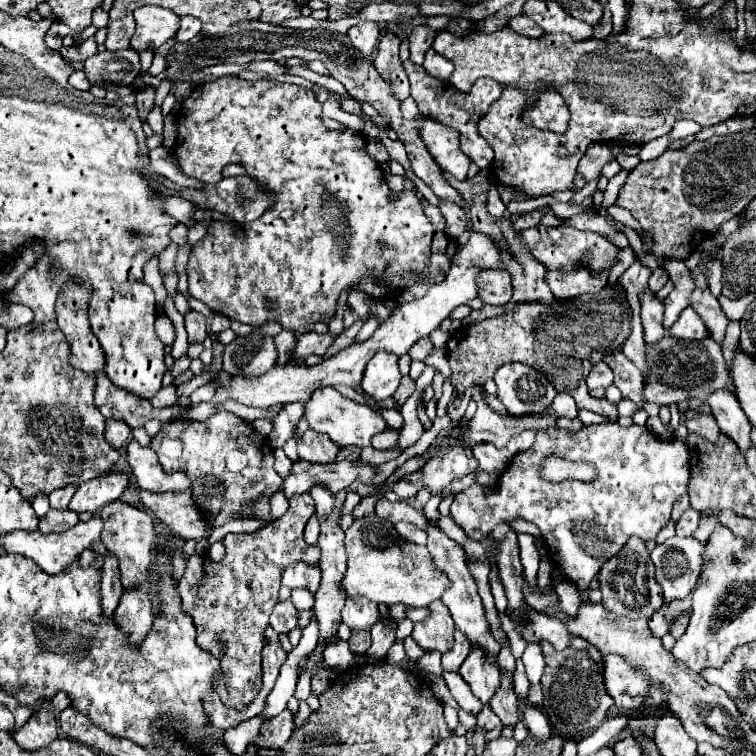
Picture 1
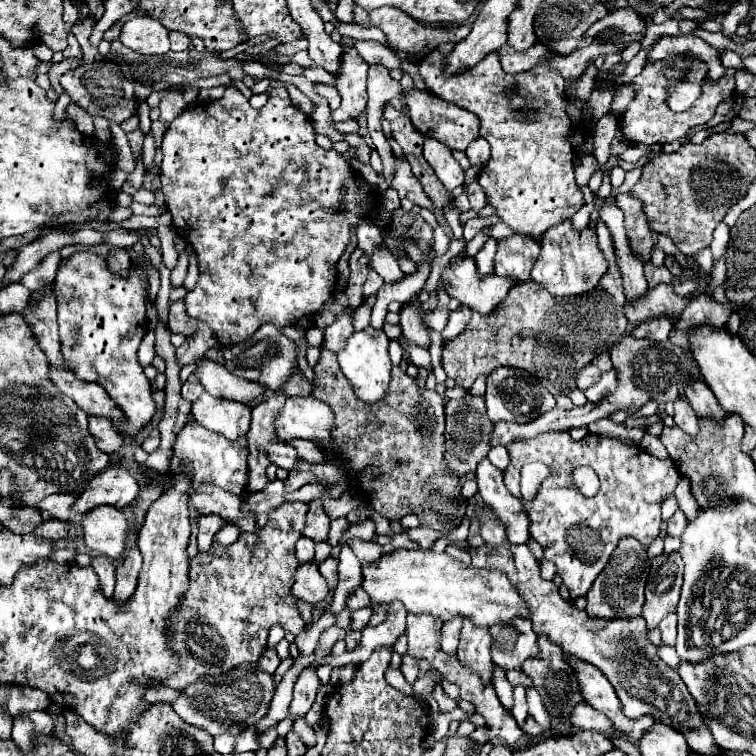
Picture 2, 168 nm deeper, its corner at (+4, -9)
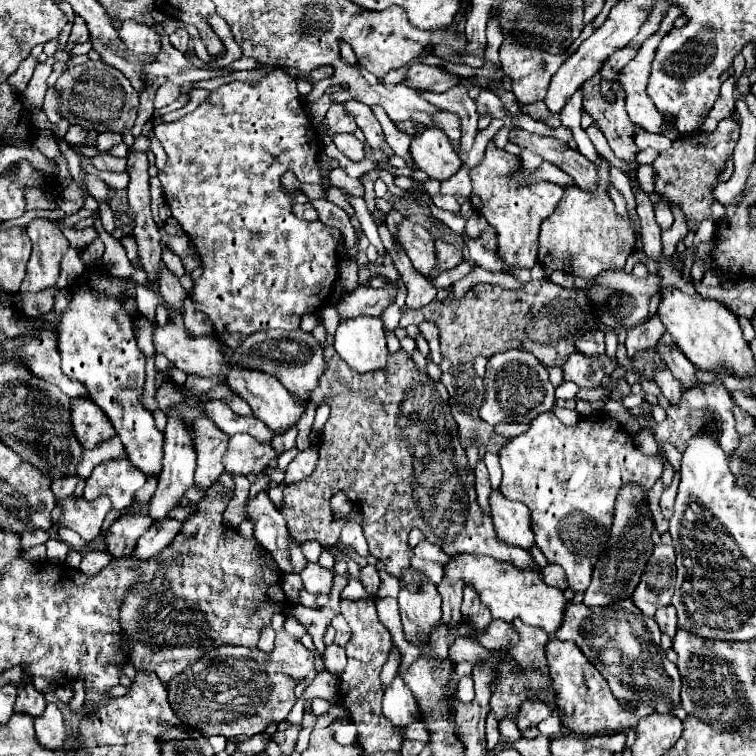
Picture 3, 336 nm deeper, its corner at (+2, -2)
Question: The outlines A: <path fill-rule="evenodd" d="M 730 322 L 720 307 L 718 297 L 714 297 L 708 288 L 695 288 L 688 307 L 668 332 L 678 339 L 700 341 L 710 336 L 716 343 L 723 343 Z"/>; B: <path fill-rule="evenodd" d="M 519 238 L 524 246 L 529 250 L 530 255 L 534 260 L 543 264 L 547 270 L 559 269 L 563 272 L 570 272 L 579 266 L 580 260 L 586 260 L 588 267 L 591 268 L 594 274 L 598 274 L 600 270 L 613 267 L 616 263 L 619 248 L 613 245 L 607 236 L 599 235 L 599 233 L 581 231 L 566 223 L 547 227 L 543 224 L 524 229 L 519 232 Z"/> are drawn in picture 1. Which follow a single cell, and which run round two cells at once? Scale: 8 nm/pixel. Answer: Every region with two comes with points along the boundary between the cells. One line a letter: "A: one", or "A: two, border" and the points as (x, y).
A: two, border (688, 306), (697, 314), (710, 335)
B: one

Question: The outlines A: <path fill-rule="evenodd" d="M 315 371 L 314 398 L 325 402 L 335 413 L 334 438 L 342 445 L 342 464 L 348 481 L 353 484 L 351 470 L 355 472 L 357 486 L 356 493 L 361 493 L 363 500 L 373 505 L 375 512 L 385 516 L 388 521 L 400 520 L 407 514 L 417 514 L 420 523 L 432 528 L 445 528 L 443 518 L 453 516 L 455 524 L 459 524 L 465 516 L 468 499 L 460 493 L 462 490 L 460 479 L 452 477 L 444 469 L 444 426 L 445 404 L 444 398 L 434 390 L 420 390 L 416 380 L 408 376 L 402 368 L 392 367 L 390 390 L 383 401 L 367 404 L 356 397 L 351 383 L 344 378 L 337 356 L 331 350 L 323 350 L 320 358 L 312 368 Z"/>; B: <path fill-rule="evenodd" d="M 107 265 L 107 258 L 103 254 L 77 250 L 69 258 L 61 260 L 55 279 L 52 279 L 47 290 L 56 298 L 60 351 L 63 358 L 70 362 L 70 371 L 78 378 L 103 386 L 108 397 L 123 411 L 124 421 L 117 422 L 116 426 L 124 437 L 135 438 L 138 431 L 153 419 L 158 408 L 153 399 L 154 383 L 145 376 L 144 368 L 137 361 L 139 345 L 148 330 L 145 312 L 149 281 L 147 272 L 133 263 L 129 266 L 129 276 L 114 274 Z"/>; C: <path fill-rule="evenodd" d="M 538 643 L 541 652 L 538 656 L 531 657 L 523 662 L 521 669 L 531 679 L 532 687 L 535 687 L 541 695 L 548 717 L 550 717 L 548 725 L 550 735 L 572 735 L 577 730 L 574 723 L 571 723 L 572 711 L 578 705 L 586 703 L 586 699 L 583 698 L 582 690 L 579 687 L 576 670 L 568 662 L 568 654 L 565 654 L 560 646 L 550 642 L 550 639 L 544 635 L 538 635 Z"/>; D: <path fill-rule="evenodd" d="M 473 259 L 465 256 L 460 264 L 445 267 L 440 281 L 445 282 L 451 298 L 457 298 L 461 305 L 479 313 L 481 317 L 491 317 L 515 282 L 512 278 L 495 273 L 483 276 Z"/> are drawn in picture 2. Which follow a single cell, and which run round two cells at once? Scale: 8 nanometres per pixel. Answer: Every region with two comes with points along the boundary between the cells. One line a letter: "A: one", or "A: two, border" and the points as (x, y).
A: one
B: one
C: one
D: one

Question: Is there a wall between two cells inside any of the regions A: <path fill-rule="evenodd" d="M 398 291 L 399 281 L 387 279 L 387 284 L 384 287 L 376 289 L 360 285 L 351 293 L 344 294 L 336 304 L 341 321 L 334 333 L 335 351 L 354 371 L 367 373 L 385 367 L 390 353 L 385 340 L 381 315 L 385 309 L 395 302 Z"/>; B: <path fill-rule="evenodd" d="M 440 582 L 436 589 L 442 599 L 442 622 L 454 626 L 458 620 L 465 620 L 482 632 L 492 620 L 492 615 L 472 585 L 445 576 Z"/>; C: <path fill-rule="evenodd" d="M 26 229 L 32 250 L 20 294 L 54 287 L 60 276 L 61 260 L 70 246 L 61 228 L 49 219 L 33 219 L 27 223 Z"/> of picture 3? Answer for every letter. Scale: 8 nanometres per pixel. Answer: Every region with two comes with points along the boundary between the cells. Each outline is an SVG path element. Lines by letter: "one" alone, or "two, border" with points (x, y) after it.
A: two, border (380, 318), (375, 315), (359, 314), (341, 319)
B: two, border (464, 584), (460, 607), (463, 619)
C: one

